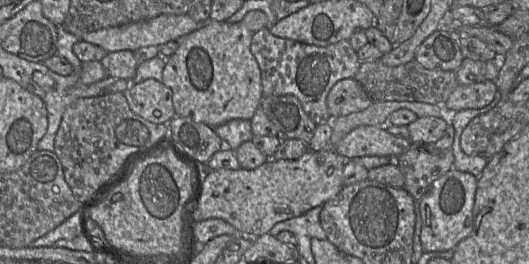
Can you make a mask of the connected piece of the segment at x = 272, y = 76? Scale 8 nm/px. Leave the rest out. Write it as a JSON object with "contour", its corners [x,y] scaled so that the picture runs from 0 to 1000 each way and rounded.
{"contour":[[[495,106],[478,125],[474,197],[493,269],[497,367],[558,364],[578,432],[599,477],[629,466],[629,447],[618,405],[620,352],[639,307],[669,295],[682,246],[675,197],[658,152],[647,152],[620,174],[584,170],[522,140],[509,106]]]}

